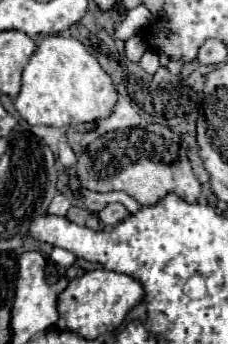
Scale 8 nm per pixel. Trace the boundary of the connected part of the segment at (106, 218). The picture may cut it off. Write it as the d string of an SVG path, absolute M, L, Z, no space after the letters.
M109 203L103 211L99 211L99 219L103 225L117 225L127 217L127 209L121 203Z

